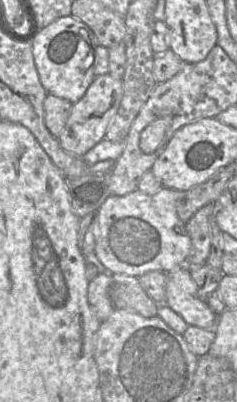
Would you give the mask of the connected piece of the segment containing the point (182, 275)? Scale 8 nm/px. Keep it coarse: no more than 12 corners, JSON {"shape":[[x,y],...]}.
{"shape":[[186,265],[167,274],[165,301],[189,326],[219,315],[198,297]]}

